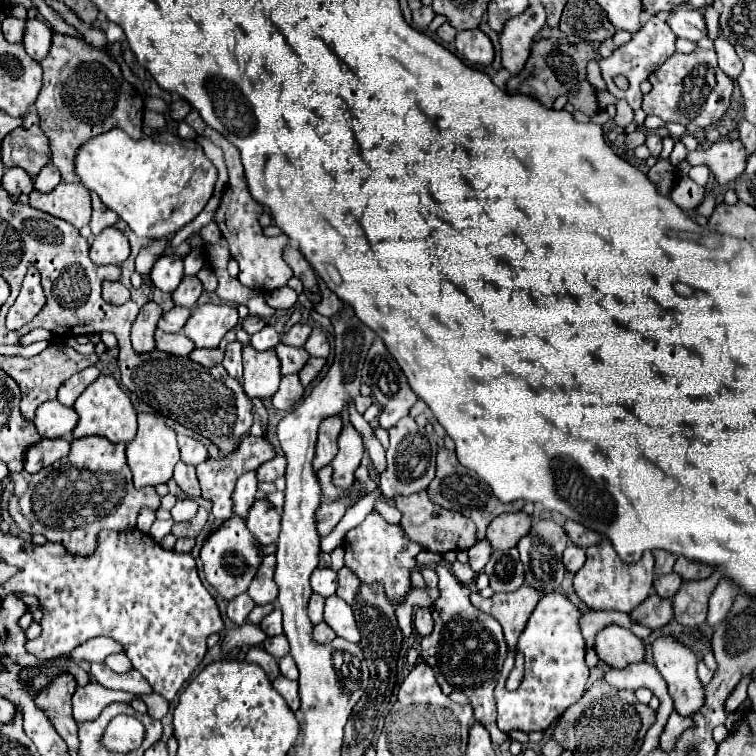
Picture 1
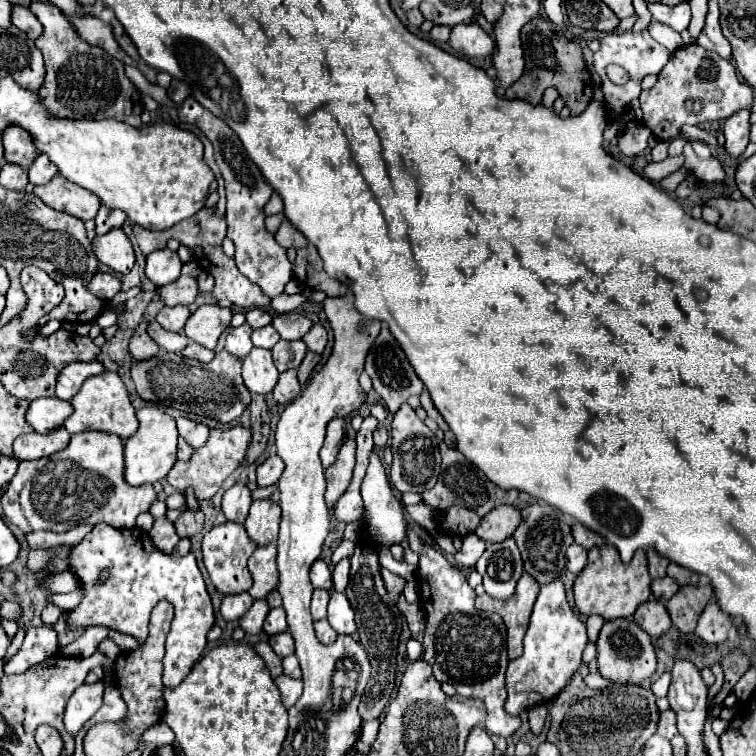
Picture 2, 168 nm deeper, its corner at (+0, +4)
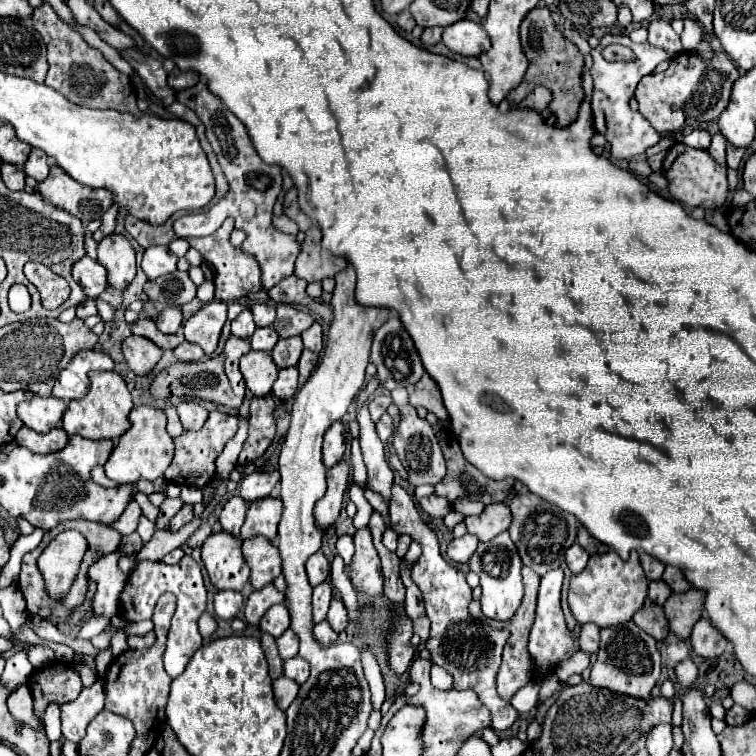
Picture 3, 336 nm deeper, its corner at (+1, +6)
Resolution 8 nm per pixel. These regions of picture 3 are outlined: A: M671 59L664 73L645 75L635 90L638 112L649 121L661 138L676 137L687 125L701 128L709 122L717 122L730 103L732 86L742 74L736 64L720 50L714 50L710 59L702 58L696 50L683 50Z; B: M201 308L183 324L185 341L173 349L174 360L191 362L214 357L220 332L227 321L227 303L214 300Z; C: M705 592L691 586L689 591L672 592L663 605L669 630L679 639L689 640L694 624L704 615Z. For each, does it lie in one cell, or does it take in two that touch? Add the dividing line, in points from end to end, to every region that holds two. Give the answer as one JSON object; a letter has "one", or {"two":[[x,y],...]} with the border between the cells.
{"A":"one","B":{"two":[[185,341],[188,340],[197,344],[206,356]]},"C":"one"}

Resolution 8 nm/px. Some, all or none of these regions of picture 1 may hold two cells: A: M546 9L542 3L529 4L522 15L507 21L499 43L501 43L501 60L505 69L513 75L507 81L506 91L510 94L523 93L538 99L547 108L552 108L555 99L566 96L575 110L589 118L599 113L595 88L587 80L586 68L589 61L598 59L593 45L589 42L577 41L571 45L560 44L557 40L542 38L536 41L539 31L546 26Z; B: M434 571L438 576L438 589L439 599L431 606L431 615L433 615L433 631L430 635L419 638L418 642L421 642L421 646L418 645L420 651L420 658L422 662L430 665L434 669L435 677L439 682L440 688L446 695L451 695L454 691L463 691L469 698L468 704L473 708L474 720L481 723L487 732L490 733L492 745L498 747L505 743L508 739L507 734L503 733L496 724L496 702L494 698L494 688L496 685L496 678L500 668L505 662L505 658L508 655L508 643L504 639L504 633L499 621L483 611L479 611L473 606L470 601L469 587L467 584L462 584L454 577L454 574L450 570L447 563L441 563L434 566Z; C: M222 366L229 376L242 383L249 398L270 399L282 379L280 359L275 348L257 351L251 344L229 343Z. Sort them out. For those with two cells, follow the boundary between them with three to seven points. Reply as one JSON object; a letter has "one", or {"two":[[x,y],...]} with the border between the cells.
{"A":{"two":[[535,40],[531,44],[528,59],[522,66],[522,69],[513,75]]},"B":"one","C":{"two":[[242,345],[241,364],[242,383]]}}

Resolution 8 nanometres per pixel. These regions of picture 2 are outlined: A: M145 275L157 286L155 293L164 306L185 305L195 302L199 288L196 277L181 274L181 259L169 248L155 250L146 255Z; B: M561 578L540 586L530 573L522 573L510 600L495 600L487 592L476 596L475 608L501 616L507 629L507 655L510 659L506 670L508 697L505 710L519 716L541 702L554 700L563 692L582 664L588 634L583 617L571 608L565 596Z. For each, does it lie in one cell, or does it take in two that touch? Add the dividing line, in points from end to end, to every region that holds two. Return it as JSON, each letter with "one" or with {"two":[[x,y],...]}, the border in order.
{"A":{"two":[[181,275],[169,282],[157,288]]},"B":{"two":[[540,586],[534,600],[528,626],[524,632],[522,652],[519,656],[510,660]]}}

